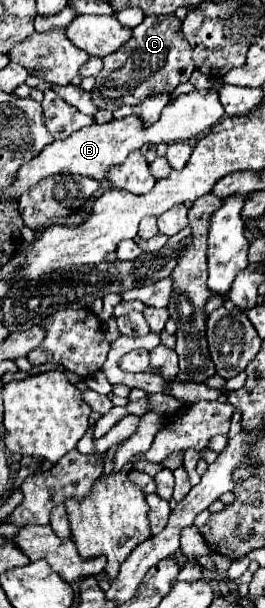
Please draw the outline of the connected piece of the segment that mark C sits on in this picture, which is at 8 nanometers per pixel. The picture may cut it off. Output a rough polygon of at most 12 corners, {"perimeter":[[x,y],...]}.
{"perimeter":[[146,16],[104,58],[98,110],[170,94],[194,70],[180,20]]}

